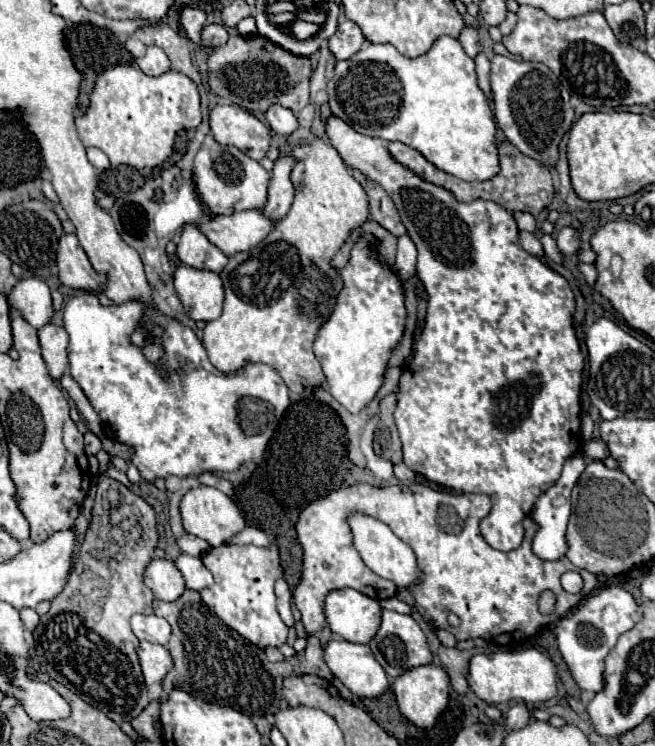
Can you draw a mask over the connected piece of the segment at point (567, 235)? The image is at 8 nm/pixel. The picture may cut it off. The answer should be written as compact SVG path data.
M562 228L562 230L556 234L556 242L558 242L558 250L560 250L564 256L576 254L576 252L580 250L580 230Z

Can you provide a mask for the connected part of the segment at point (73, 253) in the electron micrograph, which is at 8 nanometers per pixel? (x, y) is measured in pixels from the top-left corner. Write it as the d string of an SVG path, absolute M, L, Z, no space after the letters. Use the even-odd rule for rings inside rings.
M64 234L60 238L56 252L56 266L60 282L74 290L96 292L106 282L106 278L90 266L86 252L76 240L76 234Z

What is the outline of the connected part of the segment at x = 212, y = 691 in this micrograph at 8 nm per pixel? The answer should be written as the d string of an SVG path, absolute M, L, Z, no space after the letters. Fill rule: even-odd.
M186 590L174 602L164 602L156 598L154 614L166 618L172 626L172 636L166 648L172 654L174 668L164 678L162 700L166 700L170 690L178 686L190 694L200 694L196 698L216 702L222 706L232 706L246 716L264 716L266 712L270 716L278 710L278 704L282 700L282 680L286 676L308 672L328 682L334 678L322 658L322 646L314 636L310 638L306 650L276 664L272 664L266 658L264 650L252 646L252 662L250 662L250 642L244 640L232 628L228 628L220 618L216 618L206 608L200 594L194 590Z

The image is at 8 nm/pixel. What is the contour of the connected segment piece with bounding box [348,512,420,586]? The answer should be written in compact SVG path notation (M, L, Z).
M354 512L348 516L348 526L352 528L356 552L360 554L360 558L364 560L364 564L372 572L376 572L382 578L392 580L396 586L410 586L412 582L418 580L420 572L416 566L414 552L398 536L394 536L394 532L384 522L372 518L372 516L364 516L360 512Z

